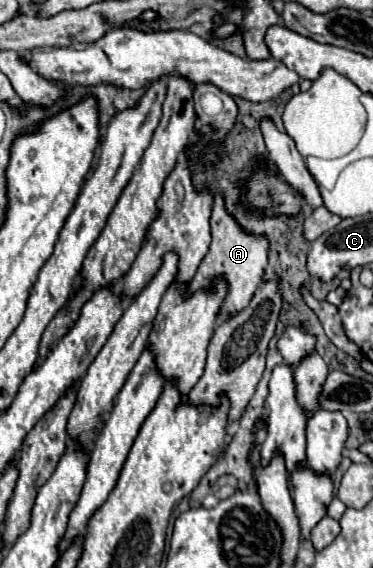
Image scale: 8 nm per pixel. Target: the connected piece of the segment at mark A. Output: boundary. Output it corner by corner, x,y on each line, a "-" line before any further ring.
220,196
214,198
212,204
212,218
210,218
210,232
212,232
212,242
210,250
204,256
204,260
198,266
198,272
194,280
190,282
192,290
200,290
200,286
208,286
208,278
216,278
216,274
224,274
228,278
228,298
224,298
224,310
220,314
238,314
248,306
252,300
252,294
260,288
264,268
268,264
268,240
256,238
246,234
224,210
224,200

